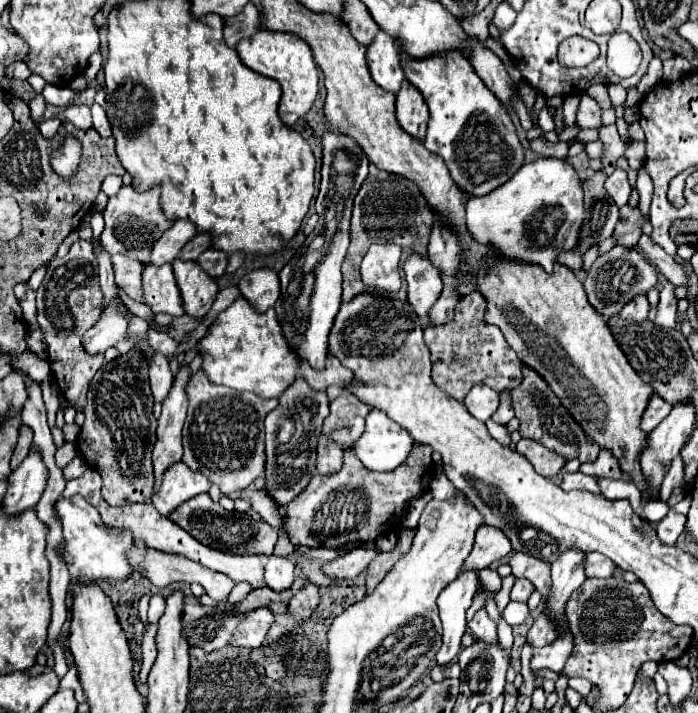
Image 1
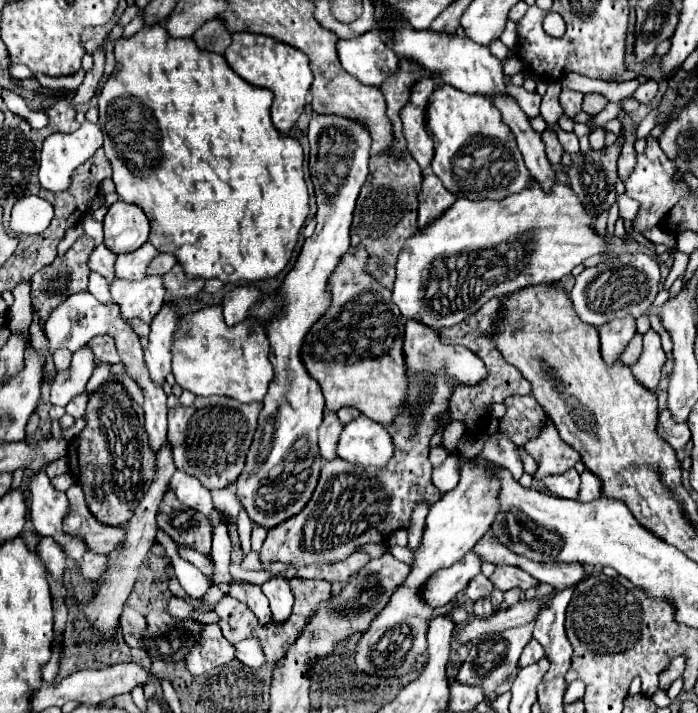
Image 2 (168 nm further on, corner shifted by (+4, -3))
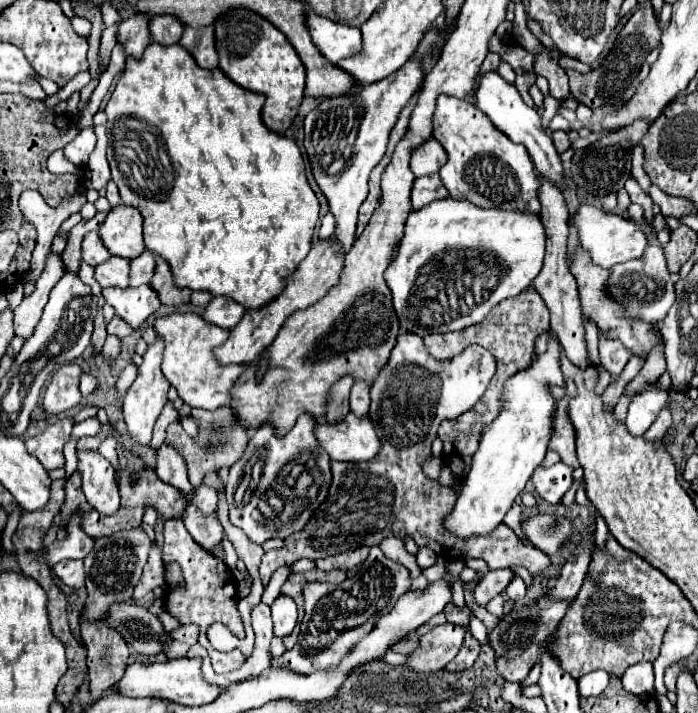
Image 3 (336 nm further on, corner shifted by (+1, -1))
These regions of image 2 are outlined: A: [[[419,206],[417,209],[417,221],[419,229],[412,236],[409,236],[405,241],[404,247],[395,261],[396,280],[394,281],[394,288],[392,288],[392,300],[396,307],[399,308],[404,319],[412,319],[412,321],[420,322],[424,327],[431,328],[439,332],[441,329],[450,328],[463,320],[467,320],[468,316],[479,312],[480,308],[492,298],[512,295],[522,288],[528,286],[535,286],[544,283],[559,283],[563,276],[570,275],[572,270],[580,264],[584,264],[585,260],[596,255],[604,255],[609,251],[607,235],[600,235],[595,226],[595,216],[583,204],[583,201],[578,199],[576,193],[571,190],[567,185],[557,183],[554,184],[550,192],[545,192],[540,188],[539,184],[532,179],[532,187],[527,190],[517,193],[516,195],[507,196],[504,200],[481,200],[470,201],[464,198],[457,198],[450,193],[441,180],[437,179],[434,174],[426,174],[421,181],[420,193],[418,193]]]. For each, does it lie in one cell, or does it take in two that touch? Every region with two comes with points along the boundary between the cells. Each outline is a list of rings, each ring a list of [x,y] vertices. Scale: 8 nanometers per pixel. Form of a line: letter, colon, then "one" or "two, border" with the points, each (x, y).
A: two, border (457, 198), (433, 220), (419, 228)

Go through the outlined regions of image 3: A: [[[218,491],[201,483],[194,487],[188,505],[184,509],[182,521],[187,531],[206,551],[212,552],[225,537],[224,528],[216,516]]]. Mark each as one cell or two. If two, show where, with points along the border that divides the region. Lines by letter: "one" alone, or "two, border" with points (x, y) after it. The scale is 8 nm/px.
A: two, border (189, 499), (204, 514), (215, 514)

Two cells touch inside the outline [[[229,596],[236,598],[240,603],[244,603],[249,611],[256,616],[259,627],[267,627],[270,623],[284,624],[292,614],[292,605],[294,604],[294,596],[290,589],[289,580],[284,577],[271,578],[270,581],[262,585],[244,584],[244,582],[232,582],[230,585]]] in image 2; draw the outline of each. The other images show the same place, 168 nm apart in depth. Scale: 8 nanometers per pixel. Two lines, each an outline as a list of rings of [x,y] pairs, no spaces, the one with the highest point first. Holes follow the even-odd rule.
[[[284,577],[271,578],[261,585],[261,590],[269,600],[269,608],[273,614],[273,623],[284,624],[292,614],[294,596],[289,580]]]
[[[232,582],[229,596],[244,603],[249,611],[256,616],[259,627],[267,627],[273,623],[273,614],[269,608],[269,600],[261,590],[261,585],[244,584],[244,582]]]

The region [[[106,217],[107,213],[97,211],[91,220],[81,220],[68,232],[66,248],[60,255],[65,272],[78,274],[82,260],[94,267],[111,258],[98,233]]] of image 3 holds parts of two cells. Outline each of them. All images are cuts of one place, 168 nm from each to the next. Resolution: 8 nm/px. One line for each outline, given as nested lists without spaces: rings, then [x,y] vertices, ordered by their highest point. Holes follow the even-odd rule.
[[[97,211],[97,214],[91,220],[81,220],[68,232],[66,248],[60,255],[65,272],[70,271],[70,274],[78,274],[82,261],[83,237],[89,232],[99,231],[106,217],[107,213]]]
[[[92,231],[84,235],[82,243],[82,260],[90,266],[98,266],[111,258],[111,253],[103,245],[98,231]]]

